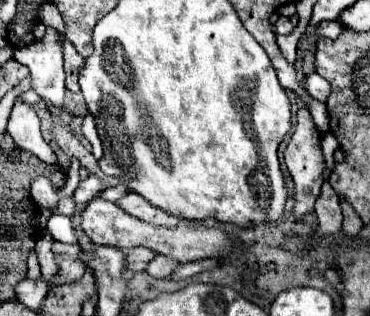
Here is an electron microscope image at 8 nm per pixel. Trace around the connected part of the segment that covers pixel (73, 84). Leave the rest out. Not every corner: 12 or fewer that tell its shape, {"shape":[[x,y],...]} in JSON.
{"shape":[[69,40],[63,42],[67,88],[79,92],[79,70],[85,60]]}

